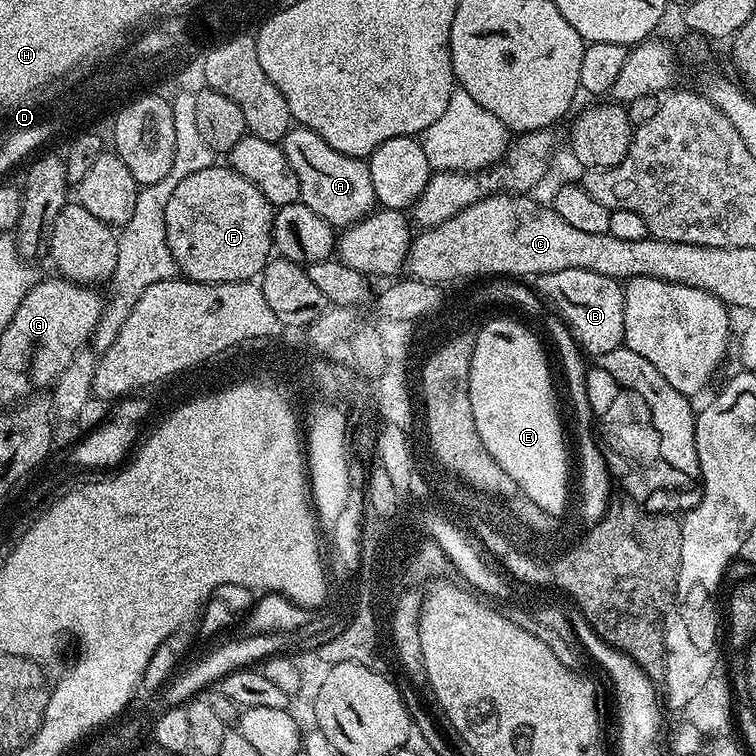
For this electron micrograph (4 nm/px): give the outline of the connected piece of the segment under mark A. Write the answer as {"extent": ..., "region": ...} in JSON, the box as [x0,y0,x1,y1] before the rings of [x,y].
{"extent":[282,126,377,230],"region":[[[303,126],[291,128],[282,147],[290,166],[294,166],[294,174],[298,174],[299,203],[310,206],[310,210],[326,218],[328,224],[343,230],[350,224],[357,224],[377,207],[367,159],[334,150],[317,132]]]}

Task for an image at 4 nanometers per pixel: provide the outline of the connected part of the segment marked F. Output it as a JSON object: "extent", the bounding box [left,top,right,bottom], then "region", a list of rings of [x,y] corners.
{"extent":[166,166,274,284],"region":[[[213,166],[206,170],[198,170],[198,174],[190,174],[190,178],[182,178],[182,183],[175,188],[170,202],[166,202],[166,242],[170,246],[170,254],[174,254],[177,269],[187,279],[197,280],[200,284],[239,284],[241,282],[252,282],[263,272],[274,252],[272,247],[272,217],[274,209],[272,203],[262,194],[262,190],[258,190],[258,186],[246,182],[246,178],[242,178],[242,174],[238,174],[231,166],[220,167]]]}

